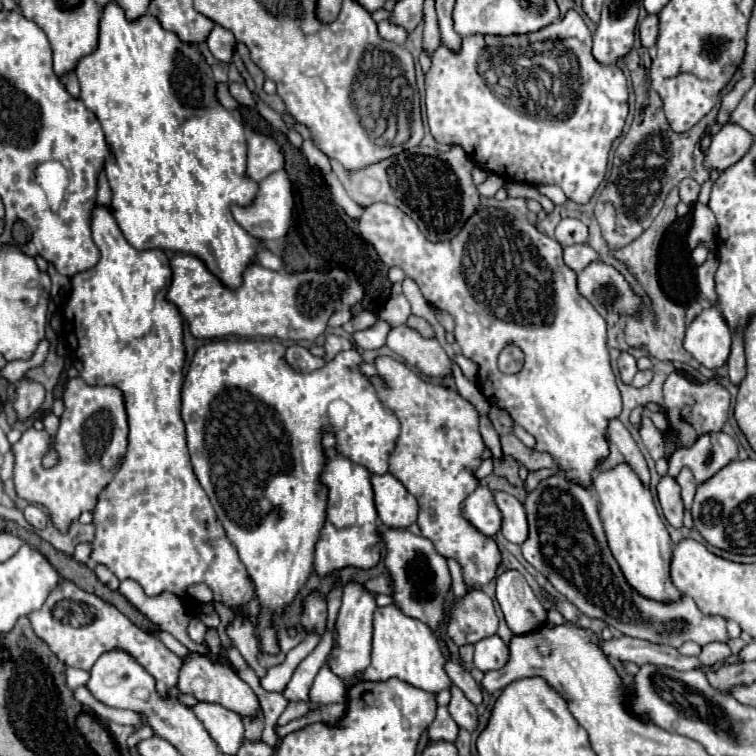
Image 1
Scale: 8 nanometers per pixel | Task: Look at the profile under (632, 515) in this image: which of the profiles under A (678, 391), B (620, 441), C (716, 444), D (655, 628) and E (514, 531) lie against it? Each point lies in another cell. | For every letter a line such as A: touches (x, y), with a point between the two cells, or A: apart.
A: apart
B: touches (631, 469)
C: apart
D: touches (617, 562)
E: apart

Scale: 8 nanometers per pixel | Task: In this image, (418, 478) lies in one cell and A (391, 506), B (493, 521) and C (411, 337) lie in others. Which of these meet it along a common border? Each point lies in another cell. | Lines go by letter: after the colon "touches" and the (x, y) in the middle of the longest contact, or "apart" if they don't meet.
A: touches (407, 491)
B: touches (467, 520)
C: touches (413, 368)

